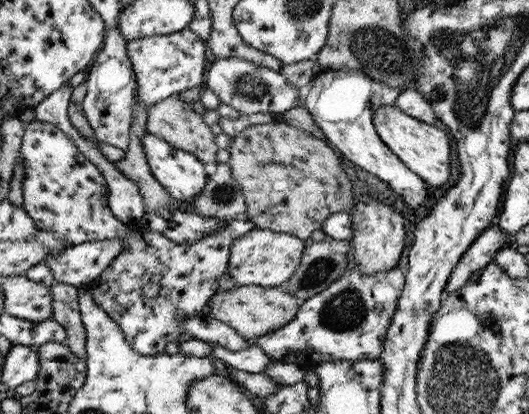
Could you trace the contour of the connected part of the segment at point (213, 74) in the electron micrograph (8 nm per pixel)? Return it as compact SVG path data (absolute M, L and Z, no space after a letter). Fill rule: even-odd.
M228 56L228 58L209 57L201 87L208 87L220 103L230 105L240 113L275 113L280 117L283 112L301 103L303 91L290 86L280 71L268 70L264 66L256 66L252 62Z

